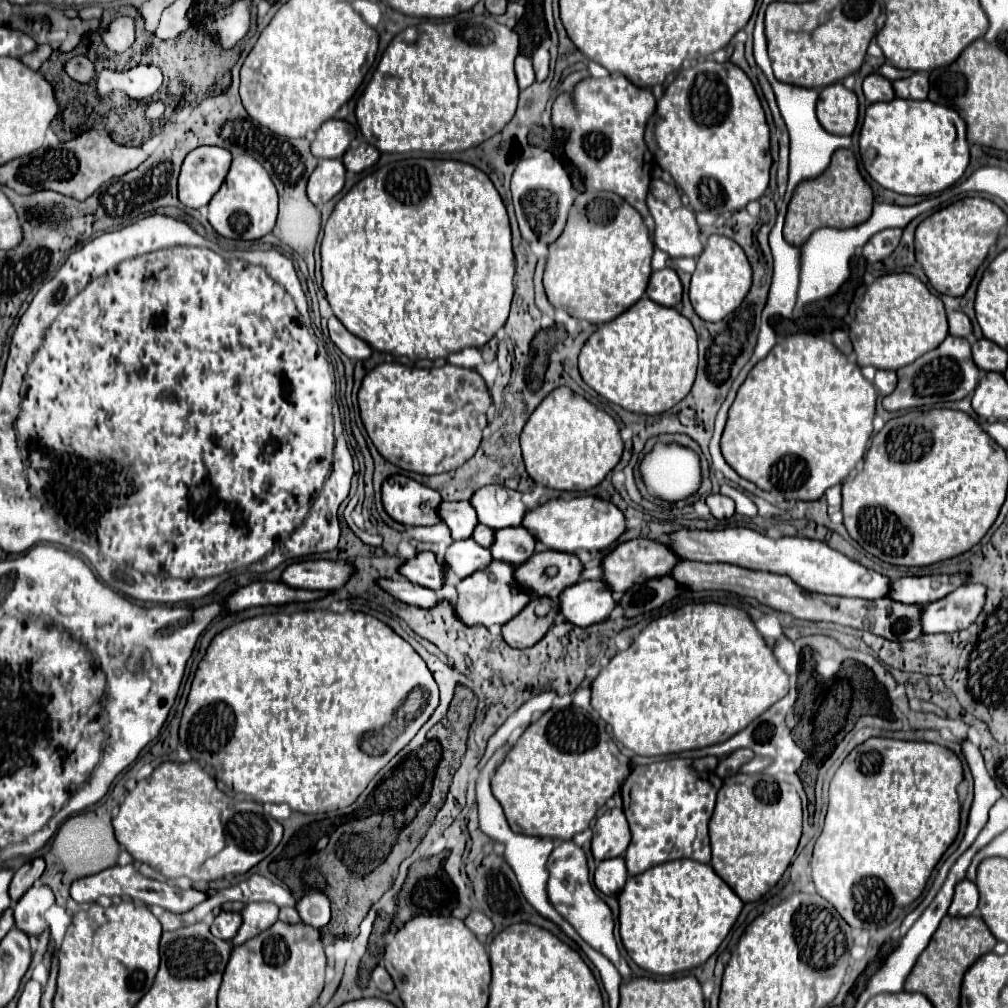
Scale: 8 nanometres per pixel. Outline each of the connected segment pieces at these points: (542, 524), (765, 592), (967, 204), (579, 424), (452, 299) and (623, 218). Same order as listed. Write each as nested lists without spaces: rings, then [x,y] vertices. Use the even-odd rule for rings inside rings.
[[[595,496],[549,500],[543,506],[529,510],[523,518],[523,526],[529,532],[533,532],[543,546],[561,552],[575,552],[581,548],[591,552],[601,552],[607,550],[627,530],[625,514],[613,502],[605,502]]]
[[[691,560],[679,562],[673,568],[671,578],[681,582],[681,586],[689,586],[691,590],[725,590],[739,596],[749,596],[773,610],[789,612],[791,616],[799,620],[835,622],[841,626],[867,630],[875,636],[881,636],[893,642],[907,642],[907,640],[915,640],[923,636],[923,630],[919,630],[919,610],[923,610],[923,606],[903,606],[903,602],[891,602],[891,598],[861,600],[861,598],[813,594],[813,592],[803,592],[803,588],[797,586],[787,576],[779,576],[771,572],[755,572],[755,570],[747,570],[747,568],[739,568],[731,564],[703,564],[703,562],[691,562]]]
[[[979,196],[957,200],[927,216],[915,230],[915,258],[923,266],[931,286],[939,294],[963,296],[1005,224],[1005,212]]]
[[[559,386],[543,398],[543,402],[533,410],[527,424],[523,426],[521,450],[523,450],[527,474],[531,476],[535,484],[543,484],[555,490],[579,490],[581,492],[581,490],[589,490],[597,486],[607,476],[607,472],[615,468],[623,452],[623,440],[619,436],[617,422],[607,412],[595,408],[583,396],[573,394],[567,386]]]
[[[407,158],[399,162],[391,162],[367,174],[359,180],[335,206],[325,228],[321,242],[321,274],[323,274],[323,290],[327,300],[339,318],[339,322],[361,340],[369,342],[371,348],[379,352],[389,352],[393,356],[407,356],[409,360],[435,360],[447,358],[453,352],[459,352],[467,346],[481,348],[487,344],[493,334],[505,324],[509,316],[509,304],[513,298],[513,250],[511,250],[511,228],[507,210],[493,182],[475,166],[457,162],[457,160],[439,160],[439,158]]]
[[[581,192],[563,234],[551,242],[543,272],[549,302],[577,320],[603,324],[633,306],[645,292],[651,274],[653,242],[641,214],[611,192]]]

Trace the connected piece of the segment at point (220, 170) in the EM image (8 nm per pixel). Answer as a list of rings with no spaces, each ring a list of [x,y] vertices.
[[[219,146],[195,148],[185,156],[179,174],[179,202],[187,208],[207,206],[231,164],[231,154]]]

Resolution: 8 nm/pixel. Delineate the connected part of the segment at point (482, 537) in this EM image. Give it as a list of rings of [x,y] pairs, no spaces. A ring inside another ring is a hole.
[[[477,526],[475,528],[475,532],[473,532],[473,540],[477,542],[477,544],[481,544],[481,546],[485,546],[485,548],[489,548],[491,546],[491,542],[495,542],[495,530],[491,530],[491,528],[487,528],[487,526]]]

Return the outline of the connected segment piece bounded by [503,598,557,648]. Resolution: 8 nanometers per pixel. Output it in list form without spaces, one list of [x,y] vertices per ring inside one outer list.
[[[533,598],[525,610],[521,610],[513,620],[509,620],[503,626],[503,638],[509,646],[513,648],[531,648],[533,644],[537,644],[549,630],[549,626],[553,626],[557,612],[551,612],[543,618],[539,618],[535,614],[535,606],[537,606],[537,598]]]

